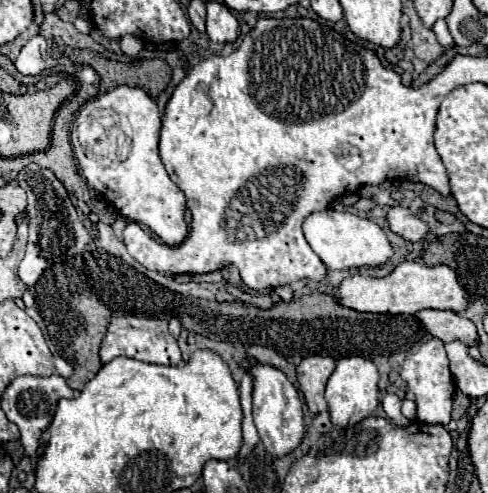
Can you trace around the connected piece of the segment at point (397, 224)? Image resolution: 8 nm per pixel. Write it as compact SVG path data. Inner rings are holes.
M401 206L389 208L387 222L395 234L403 236L409 242L417 242L427 236L427 224L417 216L413 216L407 208L401 208Z

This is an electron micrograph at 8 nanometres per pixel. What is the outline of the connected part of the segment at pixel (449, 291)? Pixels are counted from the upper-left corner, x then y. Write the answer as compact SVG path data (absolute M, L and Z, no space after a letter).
M401 262L391 276L387 278L365 278L365 276L351 276L341 282L337 288L339 302L347 308L359 312L379 312L379 314L417 314L419 310L435 308L435 310L453 310L463 312L467 302L467 292L457 280L457 274L445 266L425 266L419 262Z

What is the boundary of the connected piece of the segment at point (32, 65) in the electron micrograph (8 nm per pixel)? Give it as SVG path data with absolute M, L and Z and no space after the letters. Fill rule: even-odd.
M33 36L23 48L21 54L15 60L15 68L21 74L29 74L29 76L37 76L39 72L45 70L45 62L43 62L43 36Z

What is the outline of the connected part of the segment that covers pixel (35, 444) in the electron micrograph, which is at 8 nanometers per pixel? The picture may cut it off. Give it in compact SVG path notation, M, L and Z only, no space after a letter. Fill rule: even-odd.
M53 374L49 378L41 378L41 376L21 376L17 380L13 380L9 384L9 388L3 394L3 412L5 416L15 422L19 426L21 432L21 440L23 440L23 448L25 448L25 456L29 460L37 458L37 448L39 448L39 438L41 434L49 428L53 416L55 416L55 408L59 398L73 398L75 392L67 386L65 378Z

